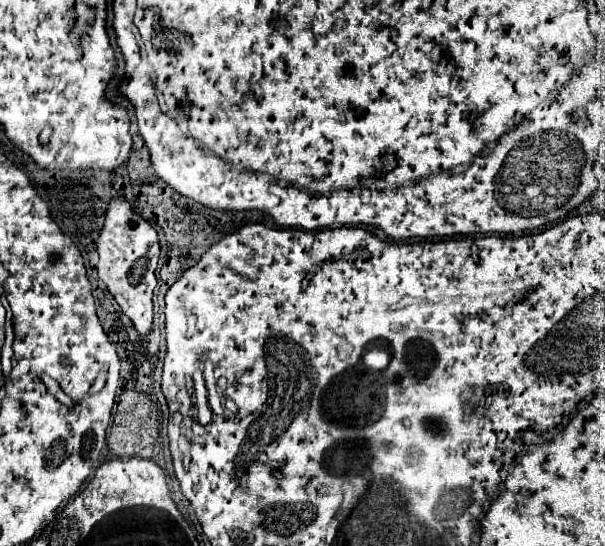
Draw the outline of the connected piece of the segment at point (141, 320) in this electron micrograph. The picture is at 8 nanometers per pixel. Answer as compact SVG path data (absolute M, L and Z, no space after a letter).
M116 197L108 205L106 225L100 231L98 239L98 253L98 277L108 287L122 313L134 323L138 335L146 337L152 325L152 291L156 287L154 271L158 267L160 245L154 227L140 215L136 215L132 207L124 201L124 197Z

